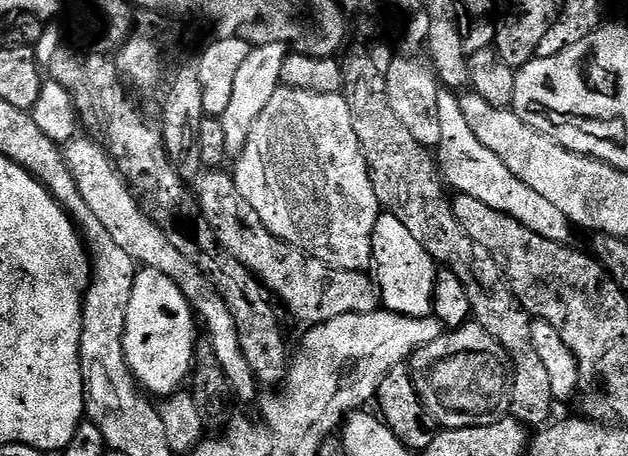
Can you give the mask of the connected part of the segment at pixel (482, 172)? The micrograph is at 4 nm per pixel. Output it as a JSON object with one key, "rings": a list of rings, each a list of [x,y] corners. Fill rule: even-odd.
{"rings":[[[440,91],[437,98],[437,115],[441,117],[441,142],[437,149],[437,163],[442,179],[448,189],[458,195],[477,198],[477,202],[485,202],[485,206],[493,206],[493,210],[504,212],[511,216],[521,226],[533,230],[533,234],[541,234],[541,238],[549,238],[557,244],[567,244],[570,241],[573,224],[549,198],[537,194],[533,186],[525,186],[489,146],[484,146],[477,134],[473,134],[469,122],[465,122],[465,114],[459,105],[460,97],[454,91]]]}

